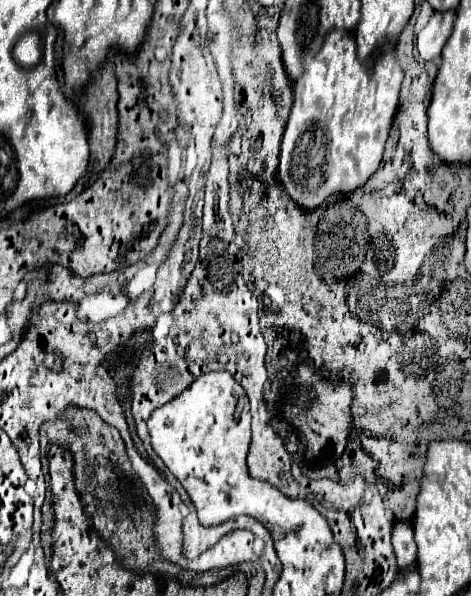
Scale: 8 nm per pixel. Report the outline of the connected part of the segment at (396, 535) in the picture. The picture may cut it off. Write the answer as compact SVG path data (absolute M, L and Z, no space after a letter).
M396 522L392 530L392 544L398 558L398 570L416 566L416 542L410 522Z

